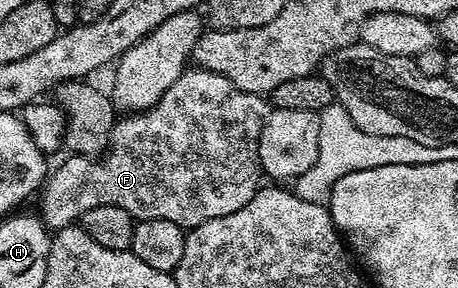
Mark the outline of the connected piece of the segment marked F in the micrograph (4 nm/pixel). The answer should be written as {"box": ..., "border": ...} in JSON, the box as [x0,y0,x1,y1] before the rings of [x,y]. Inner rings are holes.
{"box":[40,68,271,232],"border":[[[187,68],[178,77],[176,84],[172,84],[172,88],[168,88],[168,92],[164,92],[164,96],[160,98],[156,105],[149,106],[147,110],[127,113],[117,119],[109,149],[101,157],[86,158],[84,155],[64,157],[66,159],[63,160],[62,167],[55,174],[53,171],[41,187],[42,210],[40,209],[40,217],[46,223],[47,230],[57,232],[65,226],[75,225],[82,219],[84,212],[101,206],[124,208],[124,212],[131,214],[135,220],[172,220],[172,224],[183,228],[193,228],[204,224],[208,220],[216,220],[220,216],[232,216],[232,212],[240,212],[240,208],[244,208],[244,204],[248,204],[248,200],[252,200],[252,196],[260,188],[260,181],[258,182],[258,178],[260,179],[258,141],[260,140],[260,132],[264,132],[264,124],[268,120],[271,109],[271,103],[261,94],[244,92],[240,88],[236,88],[236,84],[232,84],[232,80],[228,80],[211,70]]]}

